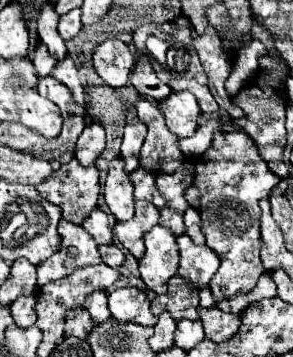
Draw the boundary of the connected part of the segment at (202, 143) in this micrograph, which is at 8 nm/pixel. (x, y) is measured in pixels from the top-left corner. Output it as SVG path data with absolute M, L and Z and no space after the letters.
M209 119L207 123L203 123L197 133L189 139L179 139L179 149L183 155L191 157L191 155L203 155L209 147L211 147L211 141L213 141L213 133L219 125L219 119Z

